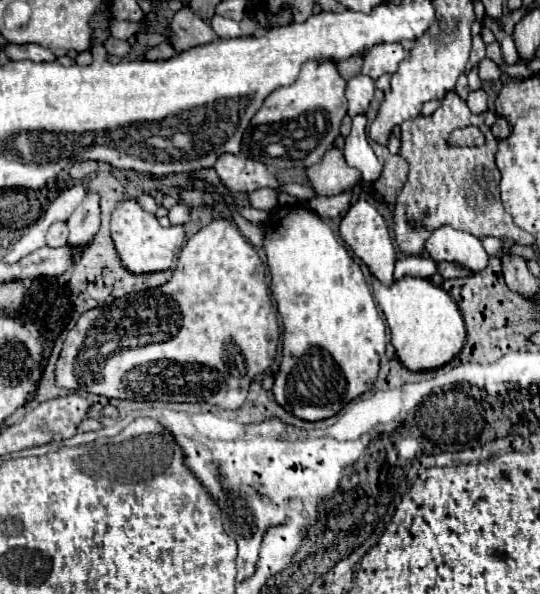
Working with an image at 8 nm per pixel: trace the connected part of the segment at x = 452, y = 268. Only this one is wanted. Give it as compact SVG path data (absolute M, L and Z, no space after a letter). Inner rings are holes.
M438 262L438 274L442 278L460 278L460 276L470 276L470 272L466 268L460 268L456 264L450 262Z

